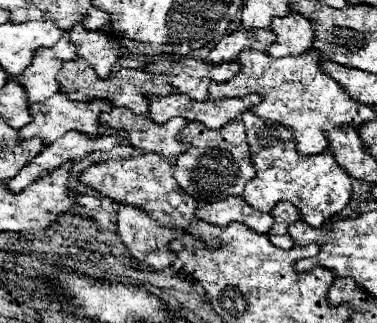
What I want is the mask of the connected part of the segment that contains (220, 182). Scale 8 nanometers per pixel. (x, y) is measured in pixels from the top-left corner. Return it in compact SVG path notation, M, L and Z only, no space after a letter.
M242 120L228 122L220 130L204 128L192 122L192 162L178 162L174 172L174 178L178 180L182 190L186 190L198 200L214 202L228 196L240 196L244 192L244 184L252 180L252 176L254 166L246 142L246 126Z

